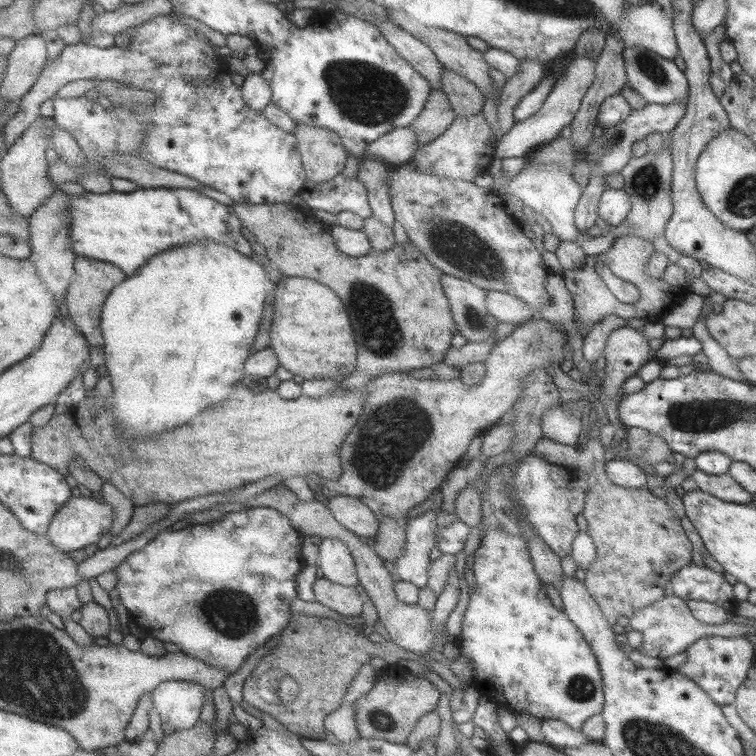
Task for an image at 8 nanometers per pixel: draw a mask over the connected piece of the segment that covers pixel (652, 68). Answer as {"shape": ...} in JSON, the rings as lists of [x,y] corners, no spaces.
{"shape":[[[641,45],[623,48],[621,56],[626,74],[626,84],[634,88],[647,103],[671,104],[687,99],[688,82],[684,72],[677,69],[673,61],[668,61]]]}

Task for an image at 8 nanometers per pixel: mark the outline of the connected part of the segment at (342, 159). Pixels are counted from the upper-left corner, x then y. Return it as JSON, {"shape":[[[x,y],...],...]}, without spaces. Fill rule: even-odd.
{"shape":[[[299,122],[294,133],[309,182],[325,184],[345,170],[350,152],[345,148],[340,134],[325,127]]]}

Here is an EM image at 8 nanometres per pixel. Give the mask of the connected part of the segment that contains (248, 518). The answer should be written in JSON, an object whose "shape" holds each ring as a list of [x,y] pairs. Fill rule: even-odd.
{"shape":[[[268,506],[245,509],[238,512],[228,513],[225,518],[213,521],[213,524],[195,524],[183,530],[172,530],[168,527],[153,537],[144,547],[126,556],[126,559],[119,563],[114,571],[117,572],[118,582],[115,589],[118,592],[121,603],[129,610],[130,623],[136,621],[147,629],[151,637],[161,642],[174,643],[189,656],[199,658],[201,662],[207,662],[229,672],[229,676],[236,673],[239,667],[251,654],[264,644],[267,644],[274,636],[281,635],[289,626],[292,616],[290,600],[297,598],[297,575],[306,566],[304,556],[303,534],[292,525],[288,516],[281,514],[276,508]]]}

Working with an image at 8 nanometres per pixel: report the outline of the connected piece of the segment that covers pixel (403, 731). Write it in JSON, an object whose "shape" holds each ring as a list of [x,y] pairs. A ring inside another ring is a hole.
{"shape":[[[399,670],[399,676],[395,678],[383,674],[377,686],[353,704],[357,713],[355,714],[357,729],[363,738],[382,738],[389,742],[403,744],[407,742],[413,730],[417,729],[417,724],[425,714],[436,710],[439,700],[441,700],[439,688],[419,675],[413,676],[409,670],[405,670],[405,674]]]}

